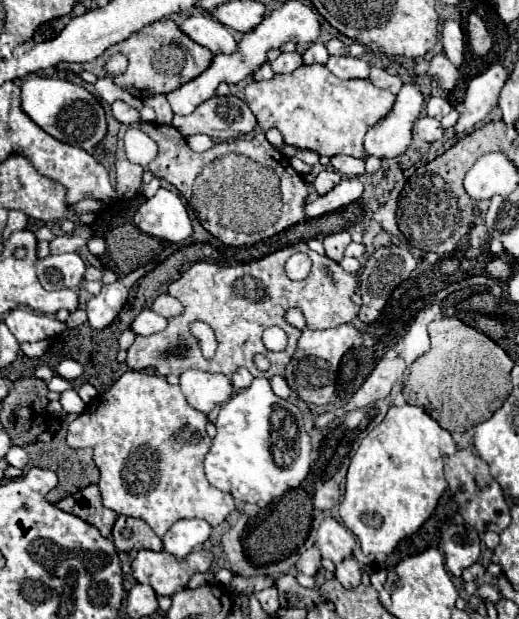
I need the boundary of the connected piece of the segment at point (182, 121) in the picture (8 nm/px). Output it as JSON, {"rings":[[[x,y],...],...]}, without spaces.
{"rings":[[[228,94],[208,98],[188,116],[174,116],[172,126],[186,138],[208,134],[216,142],[222,142],[250,134],[256,126],[256,118],[244,100]]]}

